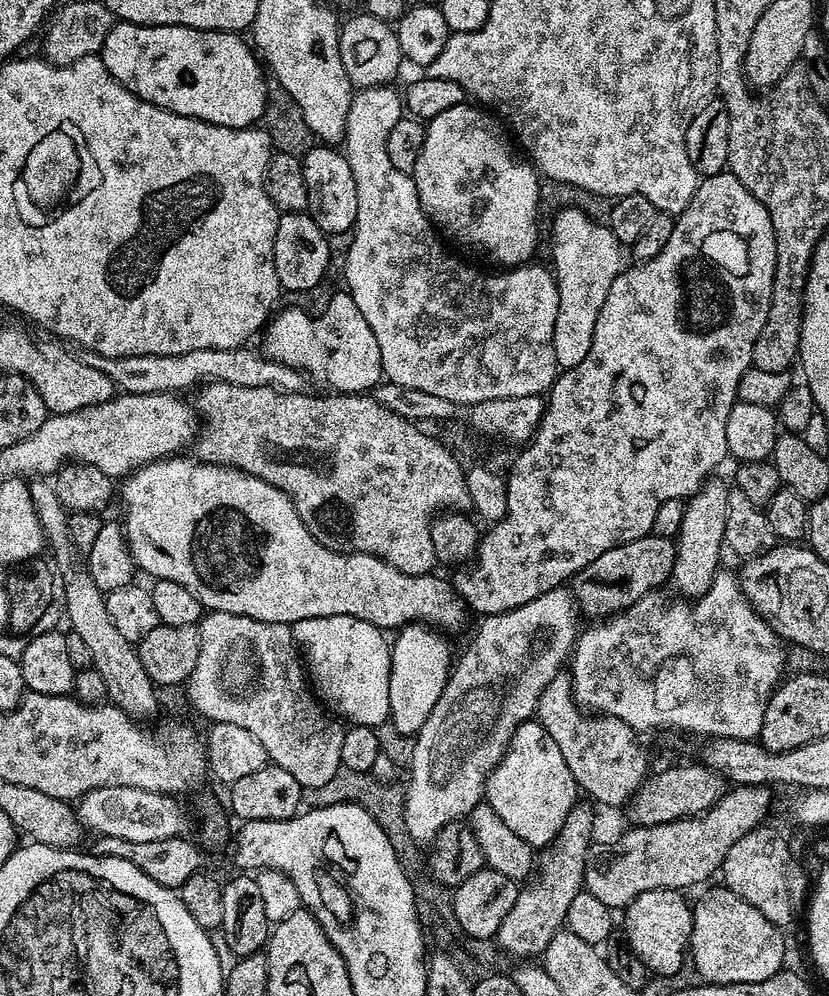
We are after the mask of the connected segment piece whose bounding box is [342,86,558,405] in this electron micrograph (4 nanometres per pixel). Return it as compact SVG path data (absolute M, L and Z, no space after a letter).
M392 86L359 89L350 102L350 110L346 116L346 126L342 137L342 151L346 162L350 162L350 174L354 174L354 186L358 186L358 218L346 263L349 288L347 291L358 306L358 310L362 310L362 318L366 318L366 322L370 322L370 330L374 330L374 338L378 338L378 350L382 354L384 376L398 386L426 390L426 394L434 394L434 398L446 398L450 402L466 405L490 402L494 398L526 398L547 393L558 375L558 365L554 358L554 342L552 341L554 322L558 318L558 286L555 275L547 267L544 269L542 265L536 264L537 262L508 266L503 270L492 270L496 271L492 273L479 272L478 269L471 268L466 261L451 256L444 249L445 241L438 235L437 229L428 219L420 204L415 180L409 173L396 169L390 163L390 154L386 154L386 141L390 139L390 130L394 130L394 126L406 112L401 93L399 91L396 93L394 89L395 87Z

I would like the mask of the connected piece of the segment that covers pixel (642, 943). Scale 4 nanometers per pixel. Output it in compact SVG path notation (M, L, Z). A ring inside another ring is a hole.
M675 888L646 890L634 898L627 908L623 909L624 929L622 935L633 956L647 966L649 973L660 976L676 976L680 967L686 964L692 939L693 905L683 891Z

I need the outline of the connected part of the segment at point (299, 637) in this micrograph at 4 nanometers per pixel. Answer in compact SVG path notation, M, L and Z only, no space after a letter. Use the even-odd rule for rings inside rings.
M353 616L306 618L290 627L315 695L337 717L375 729L389 723L392 650L381 629Z

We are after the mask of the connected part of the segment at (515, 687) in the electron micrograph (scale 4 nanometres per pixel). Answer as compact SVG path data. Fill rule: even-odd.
M561 586L550 590L546 594L542 594L538 598L534 598L530 602L526 602L522 606L518 606L509 612L503 612L497 616L485 616L479 622L480 629L476 632L476 637L468 644L468 649L451 665L451 671L448 674L448 680L445 682L445 688L442 690L441 697L438 698L437 704L433 710L430 711L429 717L420 728L419 732L411 741L412 744L412 777L406 783L405 794L405 820L406 826L412 839L416 842L421 840L428 840L428 842L435 841L437 832L445 828L452 820L460 820L467 817L468 813L472 811L475 804L481 803L486 796L486 785L488 782L488 775L490 775L497 766L500 765L500 759L504 757L508 750L508 744L512 741L514 730L518 730L518 726L523 720L531 720L536 715L536 707L538 706L538 698L542 694L542 690L546 690L546 686L555 678L561 675L563 666L571 657L573 648L576 647L576 638L578 635L578 627L576 628L576 616L578 617L578 605L575 595L571 591L567 592L567 587Z

